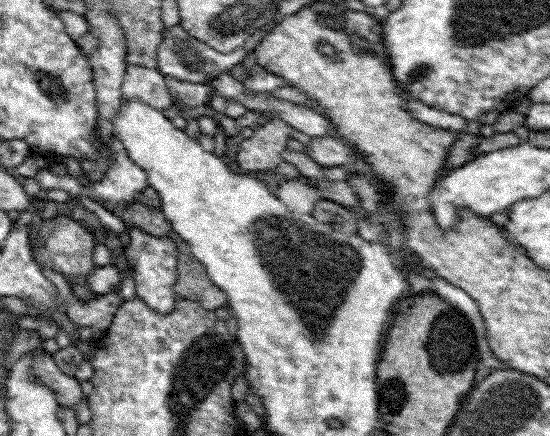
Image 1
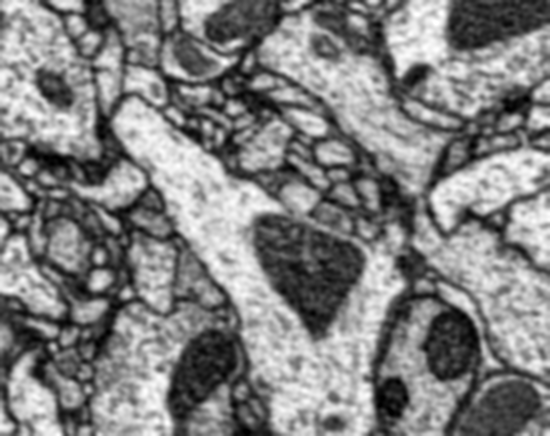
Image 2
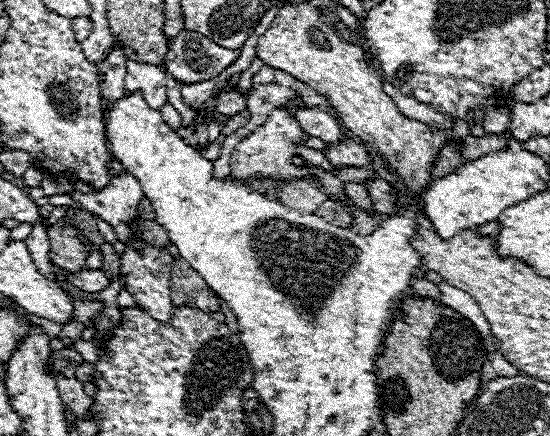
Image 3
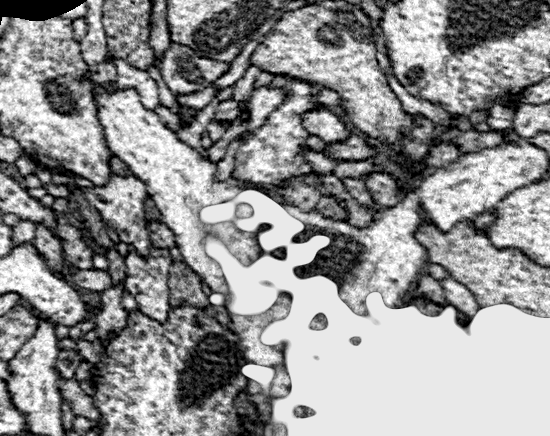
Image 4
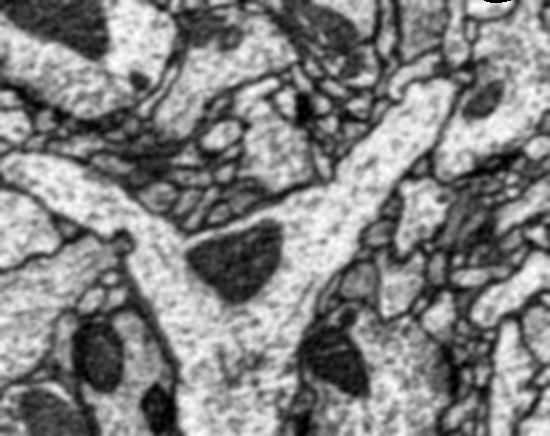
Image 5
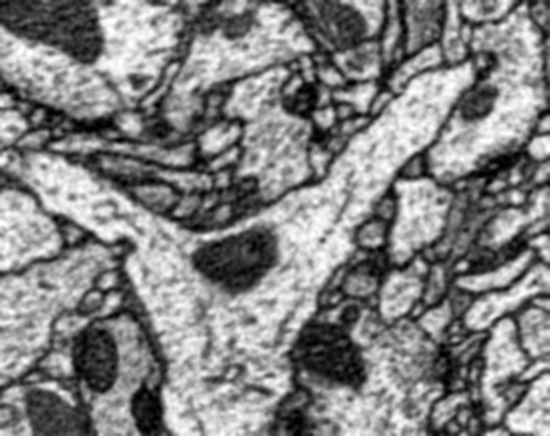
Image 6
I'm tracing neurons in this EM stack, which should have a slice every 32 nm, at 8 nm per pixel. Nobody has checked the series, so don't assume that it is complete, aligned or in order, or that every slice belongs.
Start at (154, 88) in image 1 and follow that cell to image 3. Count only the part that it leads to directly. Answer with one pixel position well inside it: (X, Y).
(151, 82)

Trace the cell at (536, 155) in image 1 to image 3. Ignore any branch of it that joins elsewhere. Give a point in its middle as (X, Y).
(478, 193)

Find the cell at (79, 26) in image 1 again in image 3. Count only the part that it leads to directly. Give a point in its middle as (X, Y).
(82, 27)

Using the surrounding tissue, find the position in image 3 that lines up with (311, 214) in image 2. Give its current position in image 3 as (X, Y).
(311, 212)

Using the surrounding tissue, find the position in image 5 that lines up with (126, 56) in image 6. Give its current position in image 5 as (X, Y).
(131, 58)

